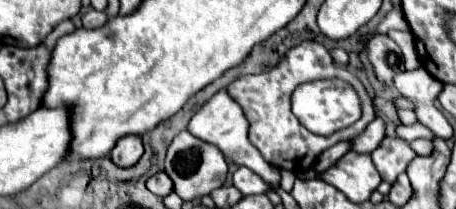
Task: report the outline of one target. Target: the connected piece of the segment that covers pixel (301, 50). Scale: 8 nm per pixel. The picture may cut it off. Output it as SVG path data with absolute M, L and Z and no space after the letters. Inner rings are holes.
M307 40L301 42L297 46L293 46L279 62L277 66L273 66L267 72L261 74L249 74L249 76L241 76L237 80L233 80L229 84L229 94L241 104L247 120L249 120L249 142L261 152L261 156L273 164L279 170L289 170L293 174L301 174L313 168L317 156L327 150L329 146L341 142L341 140L353 140L357 138L367 124L375 118L375 110L373 110L373 100L369 98L365 86L359 82L357 76L353 76L349 70L335 66L333 58L329 56L327 48L315 40ZM327 78L343 78L347 80L361 98L363 104L363 116L351 124L349 128L343 128L339 132L333 132L331 136L315 136L311 132L307 132L305 126L301 126L301 122L293 116L291 112L291 94L299 84L311 82L311 80L327 80Z

